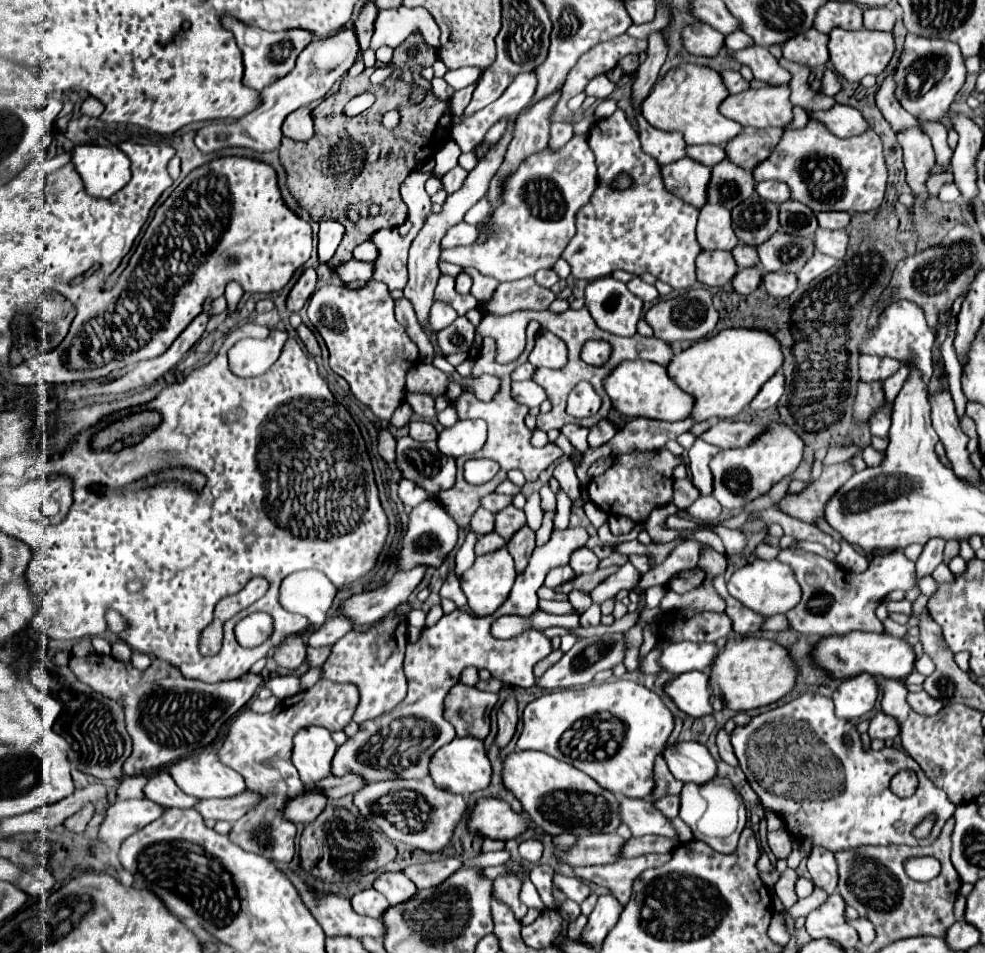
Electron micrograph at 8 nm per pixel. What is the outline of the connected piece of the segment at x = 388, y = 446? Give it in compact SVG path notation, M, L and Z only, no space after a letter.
M381 429L381 431L379 431L379 455L381 455L385 461L395 461L395 459L397 459L395 447L397 447L397 441L395 441L393 435L389 433L389 429Z

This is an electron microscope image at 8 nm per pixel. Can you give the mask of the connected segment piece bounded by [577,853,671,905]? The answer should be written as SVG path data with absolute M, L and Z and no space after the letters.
M671 853L667 855L641 855L633 859L621 859L613 865L601 865L601 867L581 867L577 873L581 879L587 879L595 885L605 887L621 905L627 905L631 899L631 885L633 881L651 867L665 865L671 859Z

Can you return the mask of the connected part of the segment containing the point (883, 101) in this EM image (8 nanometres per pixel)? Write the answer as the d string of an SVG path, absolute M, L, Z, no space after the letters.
M889 75L889 77L883 81L883 85L881 85L881 89L877 91L877 95L875 95L877 107L881 109L881 113L883 113L883 117L887 119L887 123L893 127L895 133L901 133L901 131L911 129L911 127L921 129L919 121L917 121L913 115L905 113L905 109L901 109L901 105L899 105L899 101L895 99L893 91L895 91L895 81L893 81L893 75Z

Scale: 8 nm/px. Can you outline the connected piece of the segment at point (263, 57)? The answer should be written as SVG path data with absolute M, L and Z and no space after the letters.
M225 17L223 25L229 27L235 33L237 45L243 51L243 63L245 63L243 83L247 87L255 89L255 91L261 91L263 87L271 85L273 81L285 77L295 67L295 61L297 61L299 53L313 39L313 35L309 35L309 33L305 33L301 29L293 29L293 31L287 31L287 33L269 33L269 31L263 31L263 29L257 29L257 27L243 25L243 23L239 23L239 21L231 19L231 17Z

